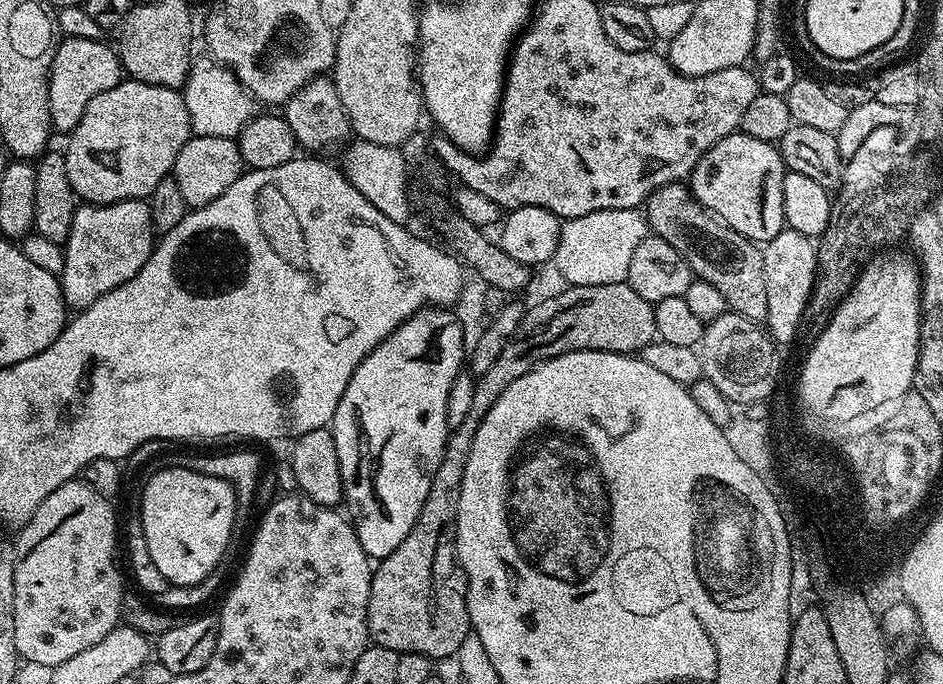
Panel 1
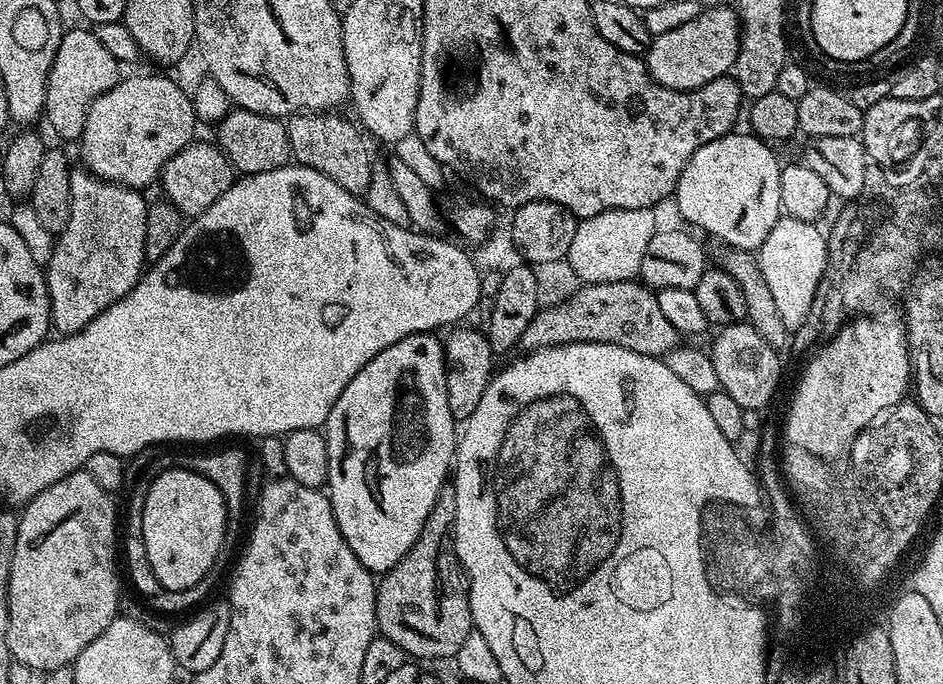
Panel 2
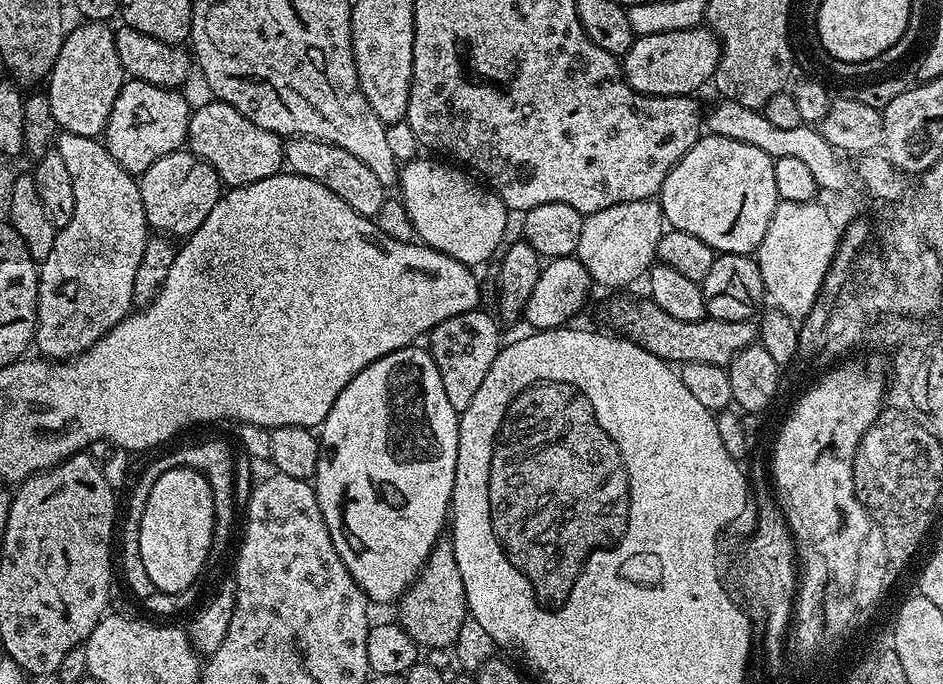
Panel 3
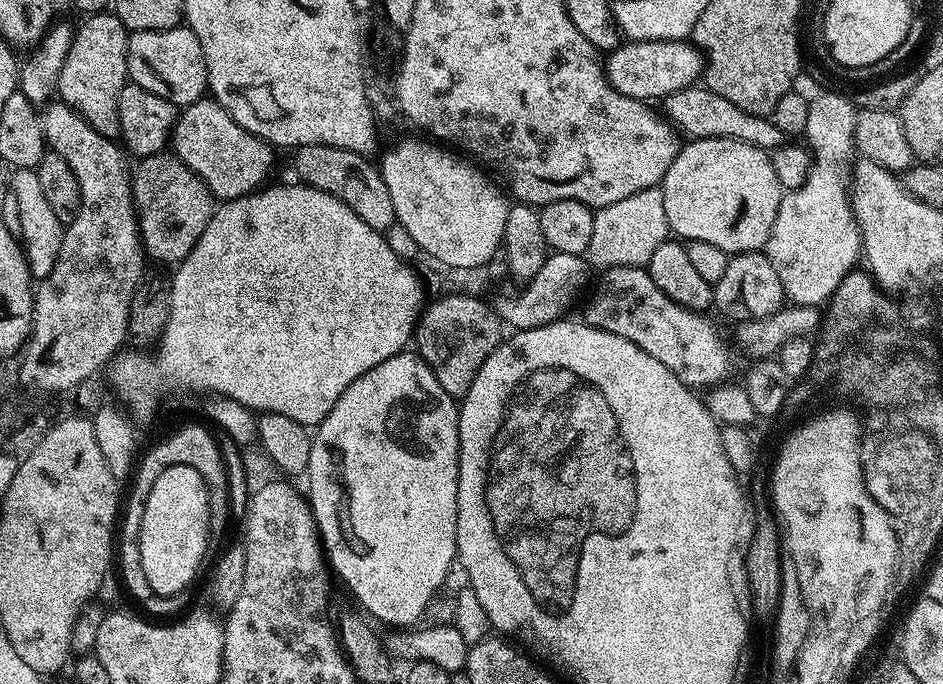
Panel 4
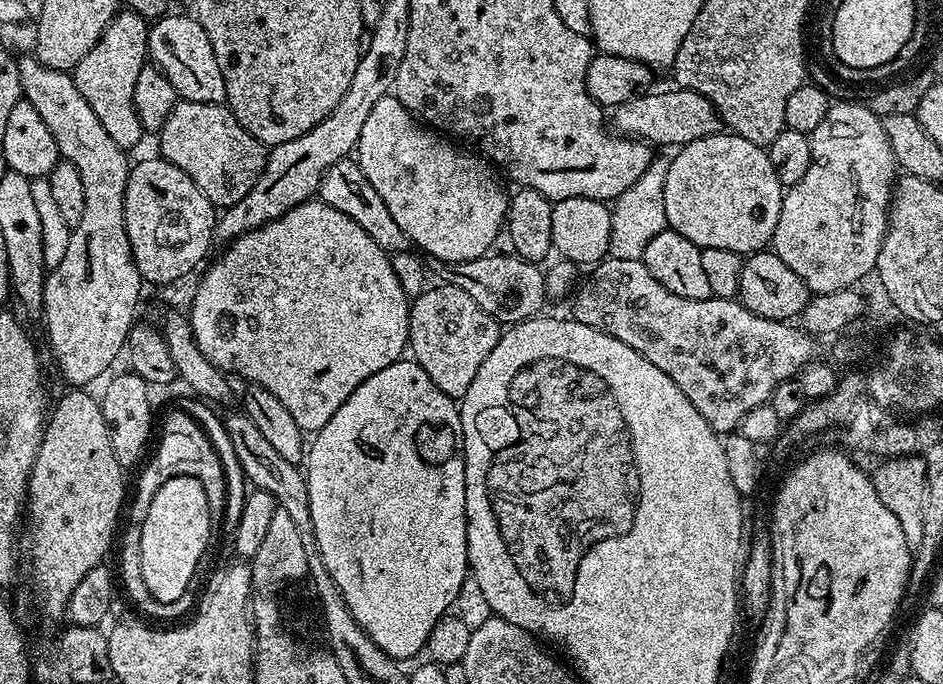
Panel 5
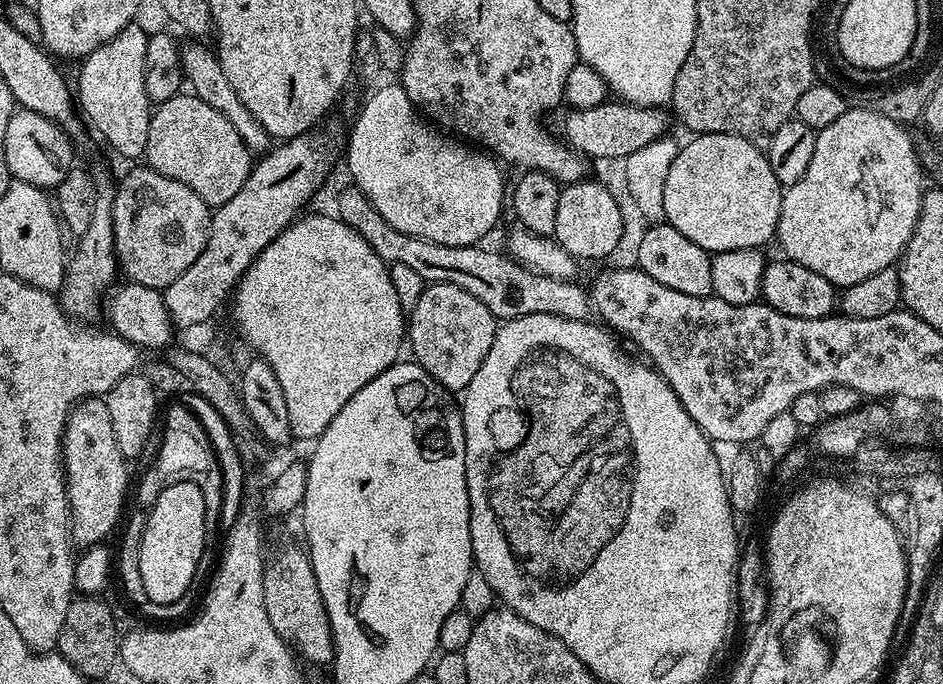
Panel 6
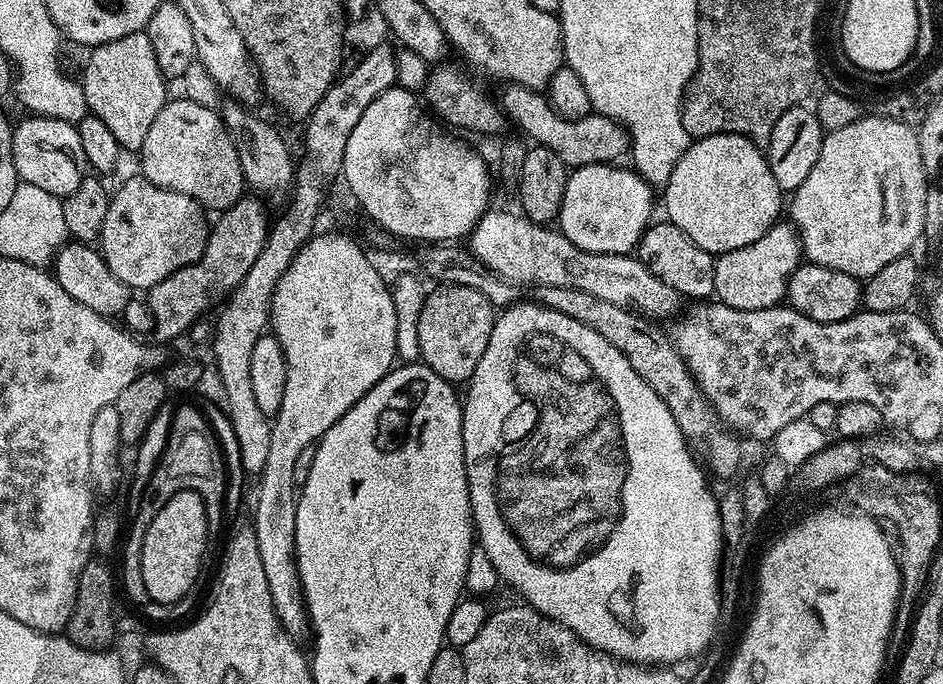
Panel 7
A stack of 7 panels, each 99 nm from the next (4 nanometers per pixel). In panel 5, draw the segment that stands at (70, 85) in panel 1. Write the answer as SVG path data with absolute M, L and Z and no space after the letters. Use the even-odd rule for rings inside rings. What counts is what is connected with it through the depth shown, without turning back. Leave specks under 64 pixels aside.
M117 11L106 30L102 30L102 38L94 42L94 50L90 50L90 54L86 54L71 73L73 82L78 86L78 94L90 102L90 110L94 110L98 122L102 122L106 134L110 134L110 138L114 138L114 142L125 150L131 150L146 136L134 110L134 85L138 83L138 74L146 67L149 27L149 21L137 12Z

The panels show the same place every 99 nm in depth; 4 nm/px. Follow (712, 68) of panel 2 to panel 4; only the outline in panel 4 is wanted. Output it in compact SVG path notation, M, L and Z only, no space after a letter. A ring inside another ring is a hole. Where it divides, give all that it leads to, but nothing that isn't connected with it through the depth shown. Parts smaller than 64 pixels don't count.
M628 40L607 53L604 66L611 88L618 90L618 94L626 94L626 98L645 102L660 102L674 94L674 90L693 87L701 79L703 69L704 57L700 49L688 40Z

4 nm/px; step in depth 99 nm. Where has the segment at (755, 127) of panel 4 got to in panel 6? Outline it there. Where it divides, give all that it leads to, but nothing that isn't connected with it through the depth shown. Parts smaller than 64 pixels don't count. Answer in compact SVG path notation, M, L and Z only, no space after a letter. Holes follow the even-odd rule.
M605 102L590 110L568 110L565 113L560 120L559 135L569 148L592 162L623 161L630 154L642 150L642 146L650 146L650 142L665 139L667 132L664 131L668 128L667 111L638 108L635 104L623 102Z

